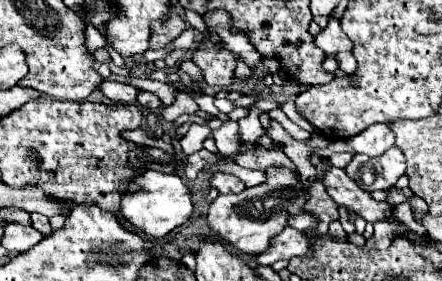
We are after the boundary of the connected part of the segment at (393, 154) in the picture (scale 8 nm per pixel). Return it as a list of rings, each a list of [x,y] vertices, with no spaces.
[[[390,147],[380,157],[366,157],[366,155],[354,155],[354,159],[344,169],[362,189],[368,193],[376,189],[390,189],[396,185],[396,181],[406,171],[406,159],[402,149]]]

